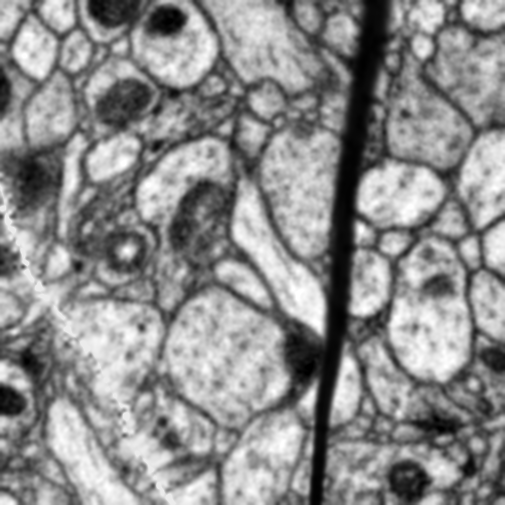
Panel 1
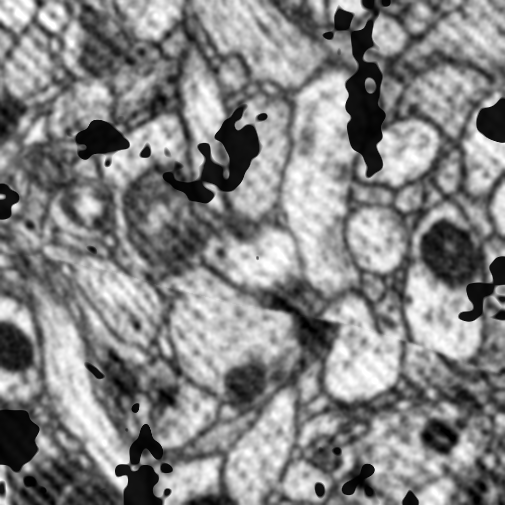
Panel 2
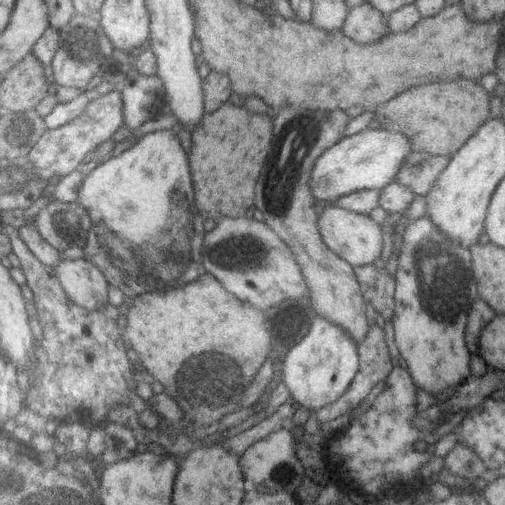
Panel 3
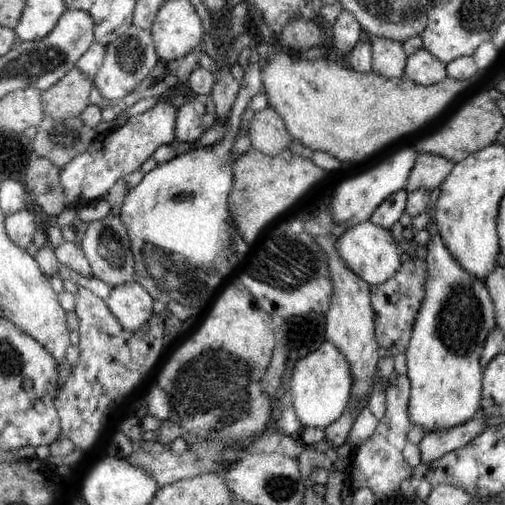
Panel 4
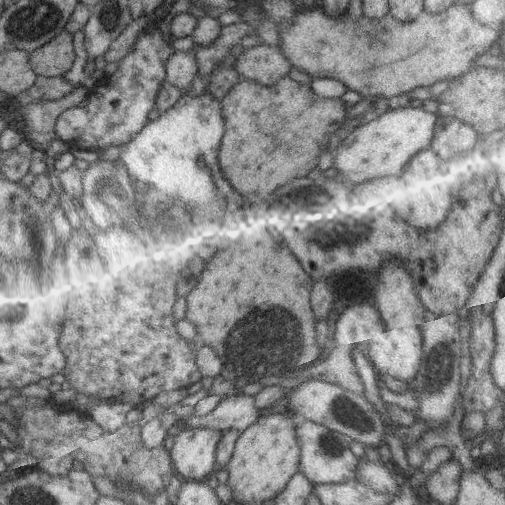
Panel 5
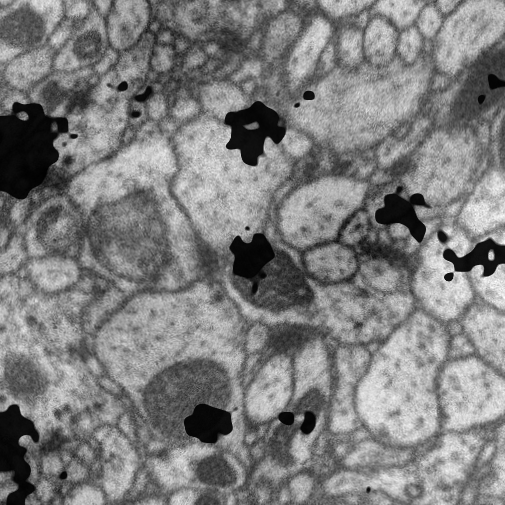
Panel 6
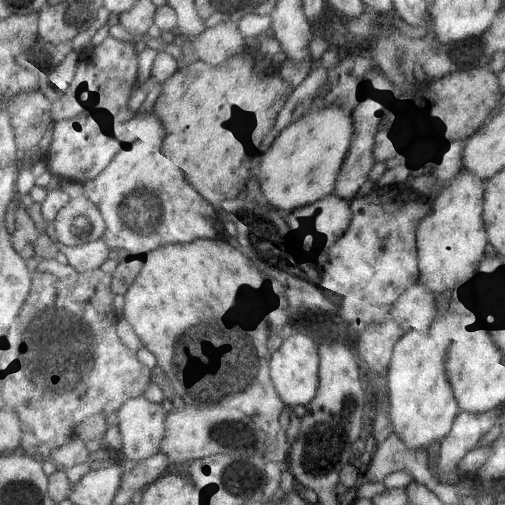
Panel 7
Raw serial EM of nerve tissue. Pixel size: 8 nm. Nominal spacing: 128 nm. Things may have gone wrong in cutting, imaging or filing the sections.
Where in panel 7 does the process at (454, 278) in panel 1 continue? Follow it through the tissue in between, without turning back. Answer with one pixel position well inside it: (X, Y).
(422, 405)

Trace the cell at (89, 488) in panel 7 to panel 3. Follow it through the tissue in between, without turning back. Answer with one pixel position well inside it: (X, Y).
(139, 489)

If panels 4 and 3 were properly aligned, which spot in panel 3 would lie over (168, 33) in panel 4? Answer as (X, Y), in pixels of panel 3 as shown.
(116, 23)

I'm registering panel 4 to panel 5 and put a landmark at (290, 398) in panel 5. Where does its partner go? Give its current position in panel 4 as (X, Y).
(208, 469)

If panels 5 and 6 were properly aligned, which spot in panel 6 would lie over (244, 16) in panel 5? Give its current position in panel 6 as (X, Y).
(211, 52)

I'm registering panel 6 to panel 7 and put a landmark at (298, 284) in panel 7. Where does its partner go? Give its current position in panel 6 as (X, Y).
(286, 309)

